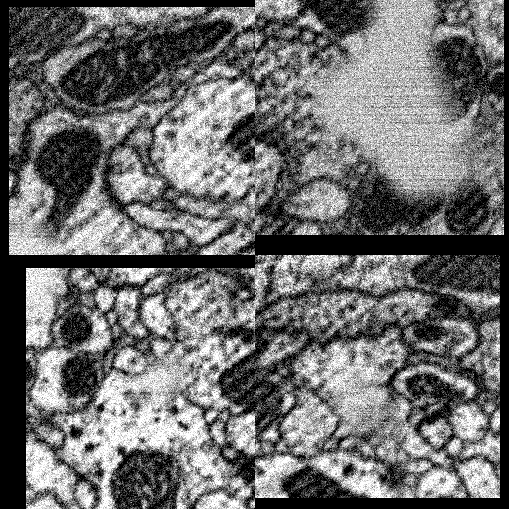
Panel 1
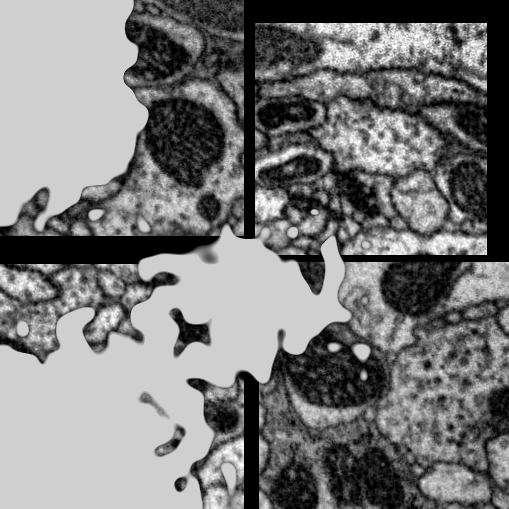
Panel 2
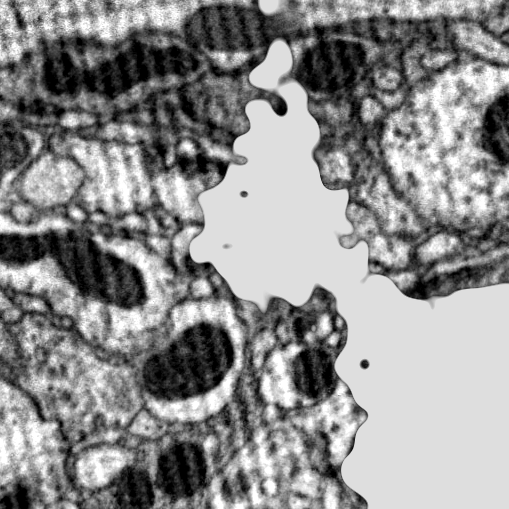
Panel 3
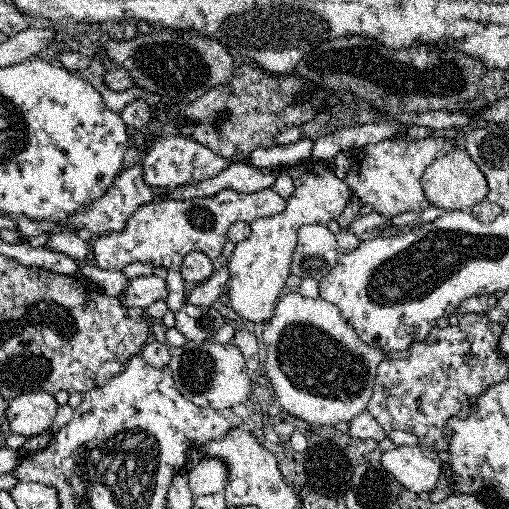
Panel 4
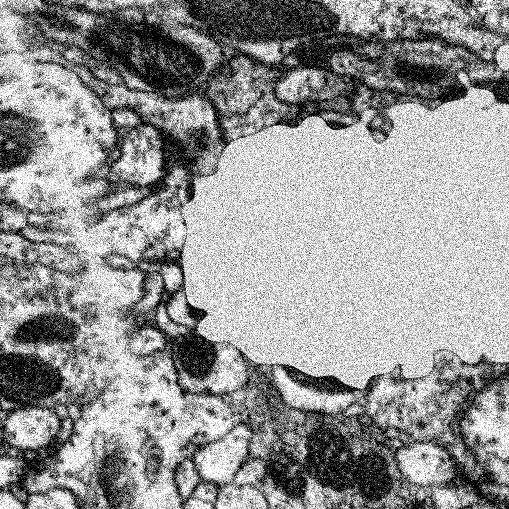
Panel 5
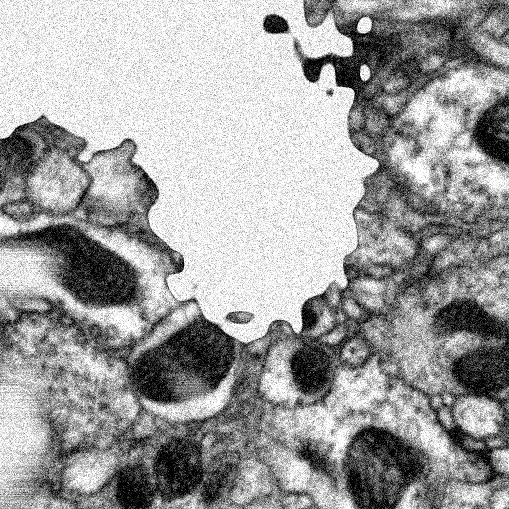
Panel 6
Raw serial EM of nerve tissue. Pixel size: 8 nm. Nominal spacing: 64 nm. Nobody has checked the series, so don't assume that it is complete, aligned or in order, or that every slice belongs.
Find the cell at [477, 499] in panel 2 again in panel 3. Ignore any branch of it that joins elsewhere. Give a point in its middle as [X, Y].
[97, 467]

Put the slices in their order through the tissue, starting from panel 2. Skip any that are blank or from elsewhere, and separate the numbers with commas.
2, 1, 5, 6, 4, 3

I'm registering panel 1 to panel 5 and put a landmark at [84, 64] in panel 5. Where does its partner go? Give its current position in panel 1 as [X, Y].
[175, 80]

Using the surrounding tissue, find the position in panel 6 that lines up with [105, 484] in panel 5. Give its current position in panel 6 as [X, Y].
[407, 475]

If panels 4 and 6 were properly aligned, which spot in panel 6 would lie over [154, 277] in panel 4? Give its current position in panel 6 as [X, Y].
[354, 277]

